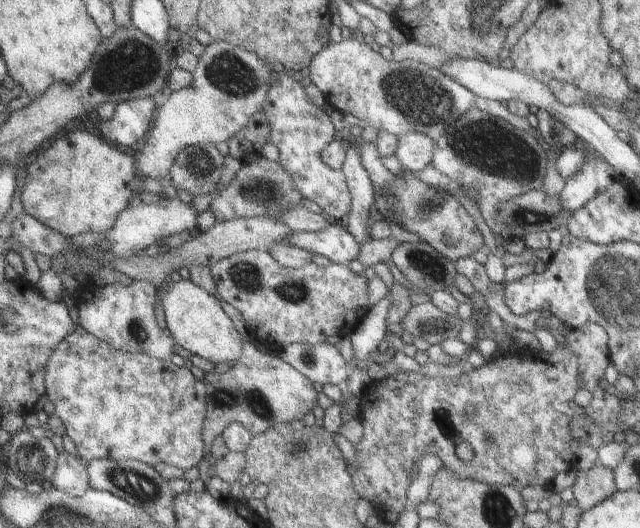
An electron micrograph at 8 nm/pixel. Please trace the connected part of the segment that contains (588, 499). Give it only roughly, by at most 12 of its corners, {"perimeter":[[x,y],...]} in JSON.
{"perimeter":[[600,464],[580,470],[574,505],[592,509],[618,490],[614,472]]}

